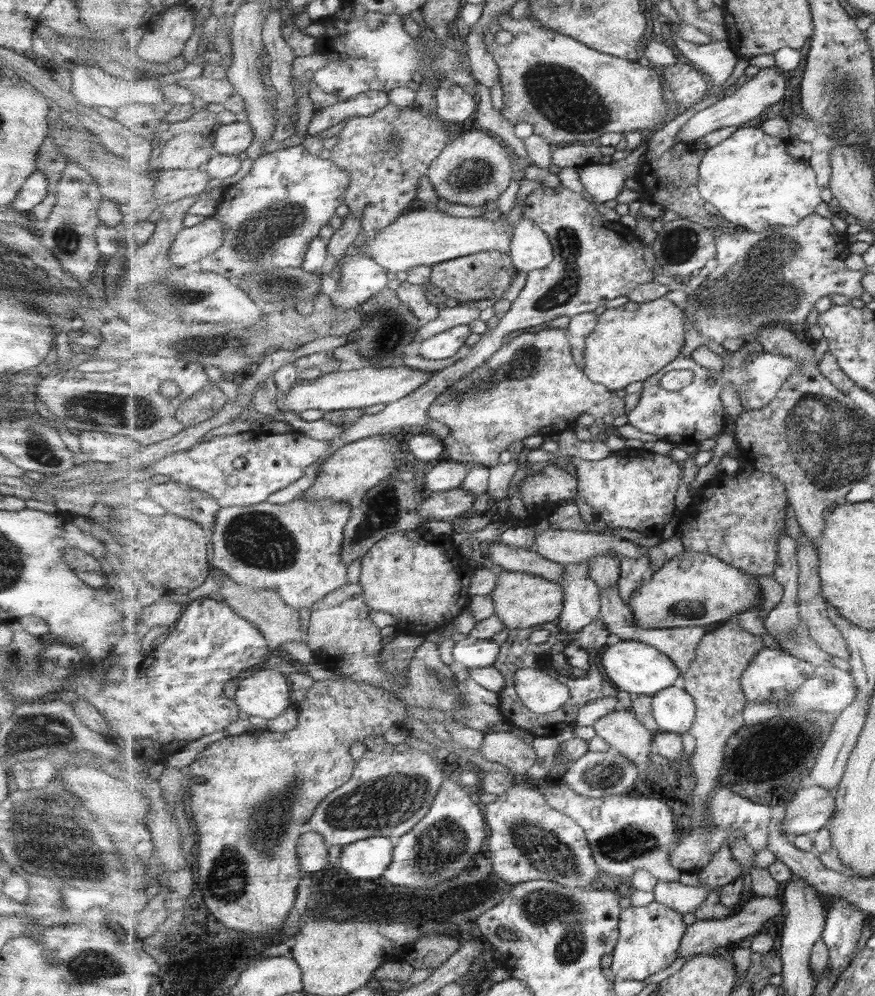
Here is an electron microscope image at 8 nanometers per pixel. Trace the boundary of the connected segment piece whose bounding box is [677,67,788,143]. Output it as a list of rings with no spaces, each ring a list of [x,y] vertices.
[[[775,67],[759,69],[752,79],[743,83],[743,85],[739,85],[739,87],[735,89],[735,92],[727,93],[720,101],[697,112],[697,114],[679,130],[677,142],[684,143],[696,140],[700,136],[707,136],[709,132],[715,132],[715,130],[727,128],[727,126],[741,127],[745,123],[759,118],[767,108],[773,108],[774,104],[783,101],[785,92],[787,92],[787,78],[786,73]]]

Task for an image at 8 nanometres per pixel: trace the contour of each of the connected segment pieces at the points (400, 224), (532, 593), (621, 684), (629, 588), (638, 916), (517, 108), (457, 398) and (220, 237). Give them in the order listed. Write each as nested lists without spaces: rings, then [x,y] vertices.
[[[418,204],[411,211],[397,218],[393,222],[393,225],[387,226],[385,230],[381,230],[373,240],[363,242],[363,246],[359,246],[359,249],[367,251],[388,272],[407,272],[413,266],[423,266],[424,264],[432,268],[436,264],[441,264],[441,262],[449,262],[449,260],[455,260],[455,258],[459,257],[463,258],[463,256],[470,258],[472,254],[479,254],[479,252],[491,252],[491,250],[495,250],[500,253],[509,253],[513,234],[515,234],[515,226],[516,223],[509,224],[509,222],[501,222],[501,220],[493,222],[493,220],[476,216],[450,216],[443,212],[443,210],[438,211],[434,207],[426,207]]]
[[[513,571],[497,574],[497,586],[490,596],[494,601],[495,614],[509,630],[556,622],[563,612],[566,600],[565,588],[561,583],[545,580],[535,574]]]
[[[619,640],[605,650],[601,662],[610,680],[619,690],[628,694],[655,695],[661,690],[671,688],[677,682],[677,678],[682,676],[679,667],[669,655],[659,651],[657,647],[639,641]]]
[[[647,556],[637,559],[623,557],[621,558],[621,576],[619,579],[619,593],[623,597],[623,601],[629,604],[633,592],[643,585],[648,579],[649,573],[652,571],[653,562]]]
[[[652,900],[648,906],[629,906],[622,910],[620,918],[618,946],[612,953],[610,969],[617,980],[645,980],[665,968],[669,968],[677,958],[679,948],[687,932],[683,914],[665,904]]]
[[[509,12],[501,13],[493,19],[493,23],[487,27],[487,32],[489,34],[497,34],[501,30],[507,30],[513,34],[513,40],[504,45],[497,43],[497,48],[494,51],[494,55],[497,57],[498,65],[501,67],[499,71],[500,83],[502,84],[504,90],[504,100],[505,104],[501,107],[503,116],[507,120],[511,120],[513,124],[519,124],[519,122],[526,122],[533,127],[533,132],[543,136],[553,144],[554,146],[567,145],[571,143],[581,143],[587,142],[587,140],[595,140],[595,138],[601,138],[603,134],[608,132],[641,132],[645,136],[655,130],[661,130],[667,123],[665,123],[665,118],[669,114],[669,108],[665,104],[663,99],[663,88],[661,88],[661,78],[659,74],[653,69],[649,69],[645,66],[641,66],[637,61],[631,61],[625,58],[616,58],[611,54],[603,54],[590,48],[585,43],[575,40],[575,38],[559,33],[555,30],[551,30],[547,27],[543,27],[543,23],[535,17],[524,16],[521,19],[513,18]]]
[[[549,327],[541,329],[535,333],[523,332],[523,334],[511,339],[507,344],[499,348],[498,352],[487,360],[485,364],[481,365],[478,369],[475,369],[471,374],[463,377],[460,382],[451,385],[447,391],[438,396],[430,407],[429,412],[432,419],[451,428],[451,436],[442,441],[450,461],[470,465],[480,465],[483,466],[483,468],[495,467],[499,464],[499,456],[501,456],[501,452],[505,452],[513,442],[520,442],[521,440],[525,440],[525,438],[529,438],[529,436],[540,435],[549,437],[553,434],[569,431],[575,427],[577,418],[579,418],[581,414],[591,414],[594,419],[602,419],[605,418],[605,416],[609,416],[609,414],[612,414],[613,417],[623,416],[623,414],[627,416],[627,404],[625,404],[625,400],[619,398],[614,391],[608,390],[605,385],[593,382],[585,370],[581,370],[579,365],[575,364],[575,360],[573,360],[573,352],[571,352],[571,344],[569,344],[569,338],[567,330],[561,328]]]
[[[214,216],[192,227],[185,227],[171,243],[169,258],[177,267],[195,264],[211,255],[223,245],[225,228],[223,222]]]

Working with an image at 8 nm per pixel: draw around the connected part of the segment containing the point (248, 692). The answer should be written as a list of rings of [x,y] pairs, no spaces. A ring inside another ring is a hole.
[[[263,669],[245,677],[235,693],[235,702],[247,715],[277,718],[296,702],[291,698],[289,676],[274,669]]]

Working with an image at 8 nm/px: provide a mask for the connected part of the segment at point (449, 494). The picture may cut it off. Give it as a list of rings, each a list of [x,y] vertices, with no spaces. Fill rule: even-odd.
[[[461,488],[434,492],[421,503],[418,503],[419,514],[429,521],[457,521],[463,512],[474,510],[475,501],[477,501],[477,496]]]

